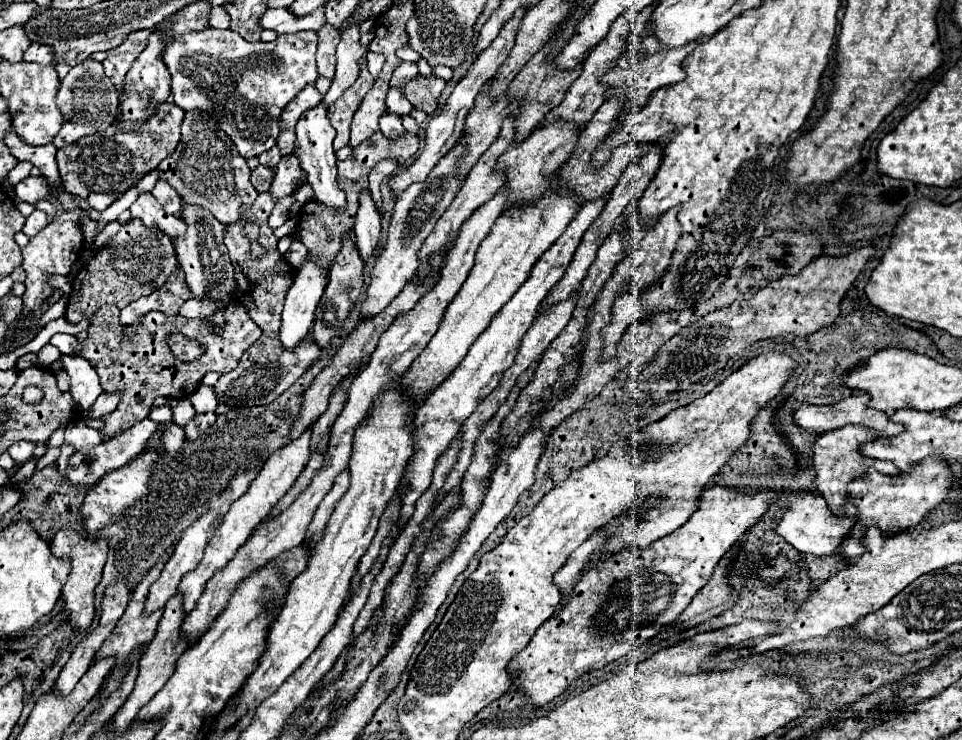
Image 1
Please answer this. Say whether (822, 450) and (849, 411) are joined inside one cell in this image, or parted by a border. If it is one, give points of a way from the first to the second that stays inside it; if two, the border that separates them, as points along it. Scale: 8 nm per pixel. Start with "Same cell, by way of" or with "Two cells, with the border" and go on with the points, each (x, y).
Two cells, with the border (816, 435), (826, 433), (827, 431), (833, 431), (833, 429), (840, 429), (845, 425), (864, 425), (868, 428), (873, 428), (880, 435), (880, 438)

